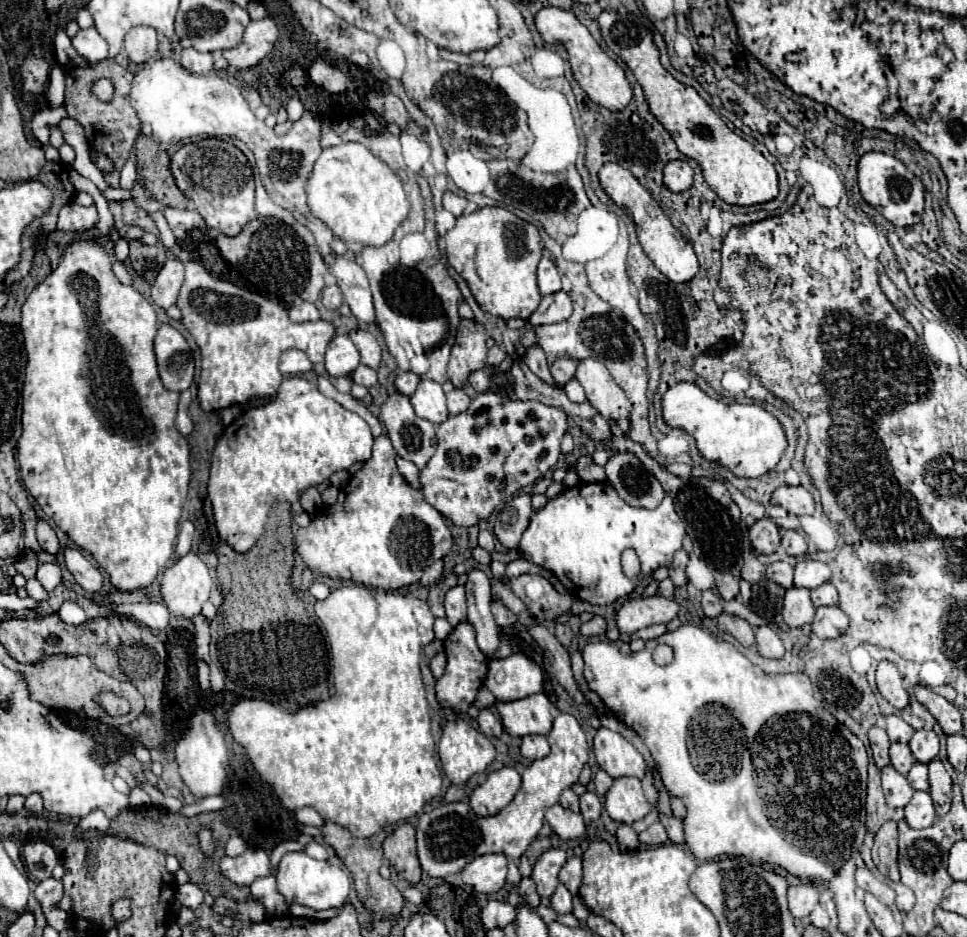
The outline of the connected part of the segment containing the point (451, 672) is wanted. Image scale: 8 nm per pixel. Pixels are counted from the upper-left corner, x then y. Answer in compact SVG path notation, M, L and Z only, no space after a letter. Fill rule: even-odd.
M461 621L449 637L443 641L447 653L447 667L445 673L435 681L435 695L443 709L451 709L457 713L465 713L467 707L475 701L479 687L485 679L485 655L477 649L475 643L475 629L469 621Z

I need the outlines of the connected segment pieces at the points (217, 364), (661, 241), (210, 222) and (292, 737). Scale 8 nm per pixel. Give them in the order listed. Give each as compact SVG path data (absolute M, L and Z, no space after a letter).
M185 261L185 281L181 285L177 307L183 313L181 323L193 335L199 351L201 351L201 381L197 389L197 399L203 411L219 411L233 403L247 403L253 397L271 397L277 393L281 385L279 371L279 355L285 349L301 349L309 355L311 363L321 363L325 357L327 343L335 335L335 327L325 321L309 321L309 323L291 323L287 311L257 293L245 291L229 281L213 279L205 267L197 261Z
M607 163L599 169L599 183L603 187L603 191L615 201L621 203L633 217L633 223L637 227L637 239L643 247L643 251L647 253L647 257L653 261L653 265L671 281L675 283L685 283L691 281L695 277L695 273L699 271L699 263L695 257L693 247L689 245L689 241L683 239L683 235L679 233L679 229L675 229L669 221L669 217L663 213L663 209L659 207L659 203L651 197L651 193L635 179L635 175L627 169L623 169L621 165L615 163Z
M203 139L199 143L183 145L171 157L171 173L181 193L195 203L195 211L205 219L207 227L223 235L239 235L241 229L257 219L255 211L255 183L247 157L223 139Z
M351 585L351 587L341 587L331 593L331 597L317 601L314 605L314 613L322 629L325 629L329 650L333 660L331 676L335 683L335 695L327 700L317 701L313 705L307 705L299 709L297 713L283 713L277 707L273 707L267 701L257 701L257 699L241 699L237 701L227 717L229 731L233 739L245 749L247 759L255 767L255 771L261 775L265 783L269 783L283 801L287 809L301 809L301 807L313 807L325 821L337 823L345 829L351 831L355 837L371 837L379 833L387 823L397 823L401 819L409 819L417 815L427 801L439 795L441 791L441 771L433 759L435 755L435 741L431 735L431 719L429 719L429 703L425 699L425 687L421 681L421 649L429 645L433 637L433 621L435 617L431 615L425 600L417 597L401 594L398 590L383 591L381 589L381 603L375 599L375 589L365 587L365 585Z

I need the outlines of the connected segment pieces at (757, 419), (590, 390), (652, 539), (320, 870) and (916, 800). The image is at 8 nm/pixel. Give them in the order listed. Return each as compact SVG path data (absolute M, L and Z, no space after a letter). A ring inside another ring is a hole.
M677 383L667 389L667 393L663 395L663 419L669 427L677 427L693 435L701 457L705 457L707 461L721 463L725 469L729 469L737 477L761 477L763 473L771 471L779 463L781 453L785 451L785 445L787 445L781 423L763 407L747 405L747 403L723 403L723 401L711 399L695 383Z
M585 359L577 363L575 379L583 385L587 401L611 423L619 423L629 417L631 403L623 389L611 379L607 367L599 361Z
M583 483L561 491L531 517L519 553L527 561L551 571L563 587L591 605L609 605L629 595L635 585L659 567L669 567L675 551L683 547L685 527L669 495L653 511L627 505L609 483ZM633 547L641 561L641 575L627 579L621 573L621 553Z
M287 853L277 865L277 889L279 893L285 895L289 903L299 903L315 911L323 911L323 909L341 907L343 903L347 903L351 883L343 869L327 861L317 861L307 853Z
M915 791L911 801L905 805L905 821L911 829L925 829L935 821L935 809L929 793Z

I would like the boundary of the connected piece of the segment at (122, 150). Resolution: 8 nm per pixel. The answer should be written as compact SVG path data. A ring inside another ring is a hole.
M113 59L99 61L99 63L93 63L89 67L65 65L61 69L65 75L65 109L67 109L67 115L77 119L81 123L81 127L85 129L87 141L91 145L91 155L107 153L107 157L111 157L111 163L115 165L115 169L111 173L105 173L103 177L109 183L109 187L117 189L121 167L129 159L135 139L141 135L141 121L129 105L129 91L131 91L131 83L133 83L133 73L129 69L123 69L121 65L117 65ZM101 77L109 77L115 83L115 97L111 103L101 103L91 93L91 83L95 79L101 79Z

